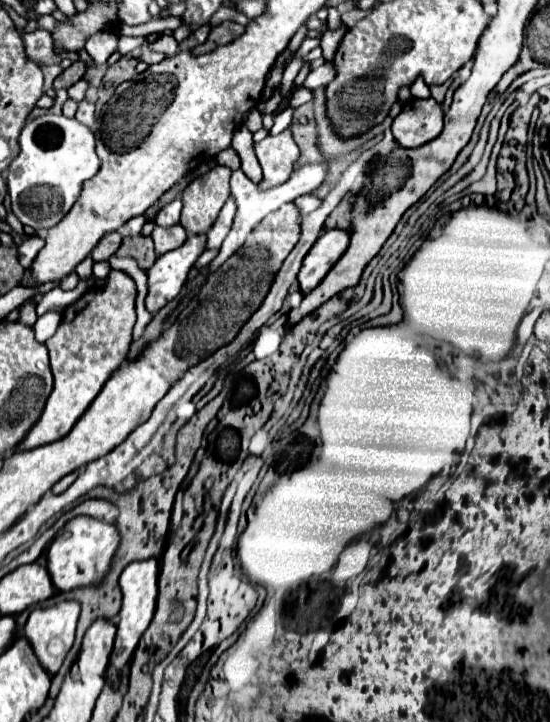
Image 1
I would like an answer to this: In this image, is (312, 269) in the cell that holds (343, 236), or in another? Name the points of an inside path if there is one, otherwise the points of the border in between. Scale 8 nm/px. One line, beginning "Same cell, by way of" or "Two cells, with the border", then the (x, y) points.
Same cell, by way of (310, 266)

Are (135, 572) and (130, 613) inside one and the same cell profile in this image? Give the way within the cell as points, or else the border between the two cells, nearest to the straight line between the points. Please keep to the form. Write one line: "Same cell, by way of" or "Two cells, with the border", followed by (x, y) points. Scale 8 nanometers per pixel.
Same cell, by way of (132, 592)

